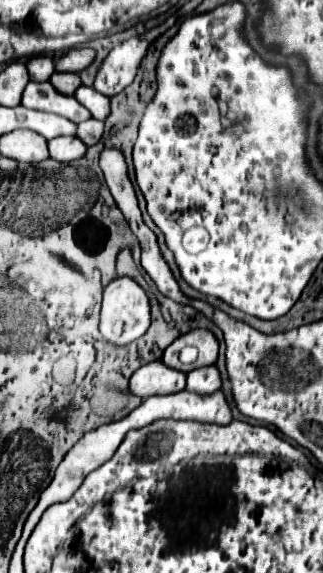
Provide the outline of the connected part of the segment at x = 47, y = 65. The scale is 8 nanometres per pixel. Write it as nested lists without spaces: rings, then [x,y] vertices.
[[[39,55],[27,61],[27,69],[31,75],[31,81],[49,81],[49,77],[55,71],[55,59],[51,55]]]

